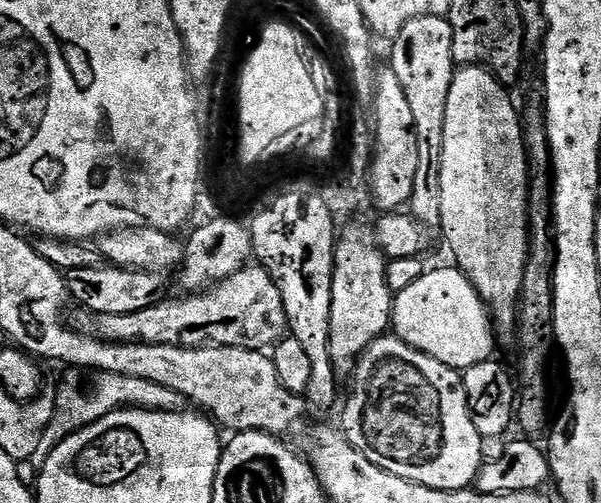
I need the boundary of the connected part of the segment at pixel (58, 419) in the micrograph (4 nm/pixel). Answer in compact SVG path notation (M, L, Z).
M69 369L65 371L66 375L61 381L59 389L54 392L55 411L51 417L51 422L47 425L47 430L43 433L42 442L39 443L39 448L35 451L35 455L32 456L31 462L38 469L45 465L46 460L50 457L50 453L53 452L55 447L64 439L69 438L71 434L77 433L85 426L89 426L91 423L98 421L103 415L111 414L117 409L124 408L136 408L147 410L165 410L168 413L184 413L191 405L191 402L186 399L185 395L179 394L177 391L172 391L170 388L162 387L157 383L152 383L147 379L135 379L134 376L115 375L114 372L97 373L94 376L94 380L91 385L87 387L83 383L82 372L77 369Z

